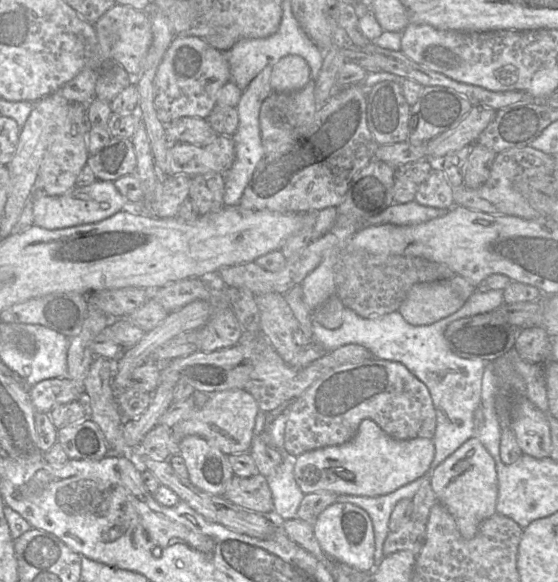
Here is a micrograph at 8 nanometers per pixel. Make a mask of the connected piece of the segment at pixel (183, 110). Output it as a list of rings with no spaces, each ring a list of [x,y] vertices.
[[[196,36],[174,37],[157,68],[153,104],[164,125],[182,117],[206,119],[216,105],[217,93],[230,81],[229,63],[223,52]]]

